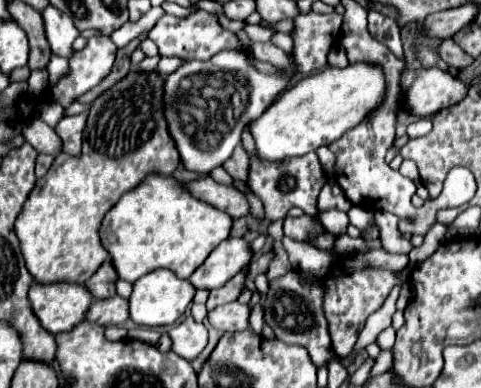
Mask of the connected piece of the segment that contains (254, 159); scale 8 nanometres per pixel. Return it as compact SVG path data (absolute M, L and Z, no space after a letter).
M246 124L246 128L242 130L242 144L248 152L250 158L250 172L248 172L248 186L258 194L258 198L264 204L264 212L268 220L280 220L286 216L286 212L294 206L302 208L306 214L314 216L316 214L316 198L322 190L322 186L326 184L326 174L320 166L320 160L316 154L304 154L304 156L296 156L296 158L288 158L282 162L268 162L262 160L256 154L256 144L254 138L250 134L250 124Z

